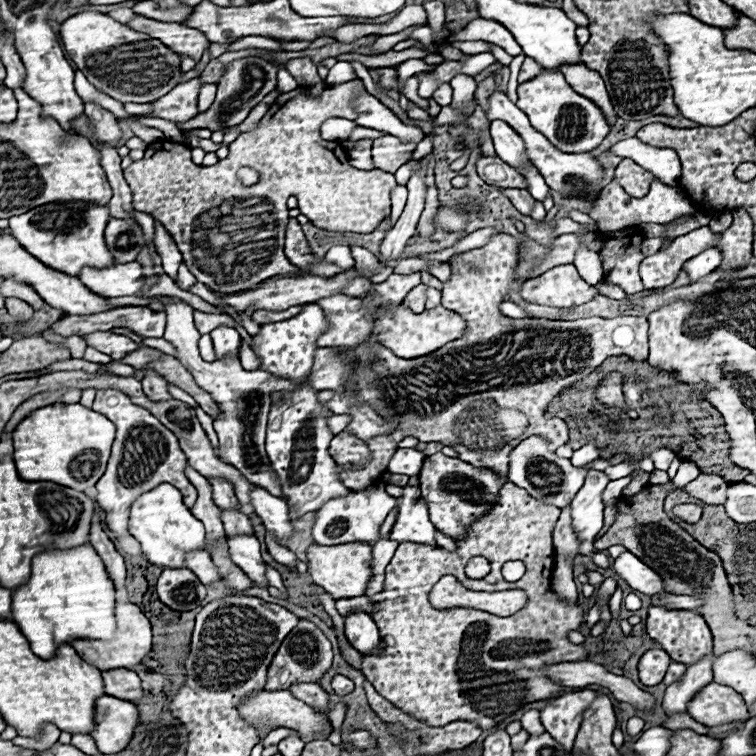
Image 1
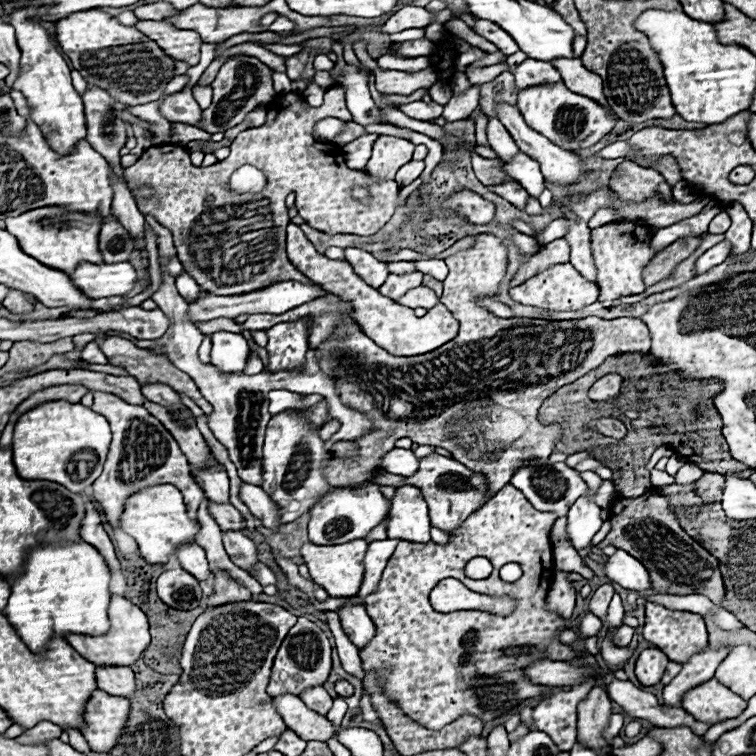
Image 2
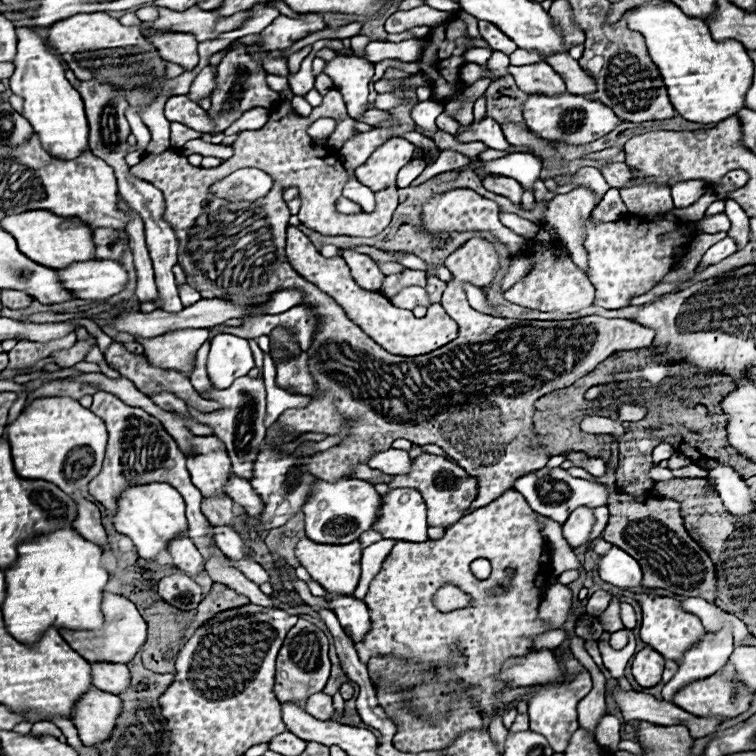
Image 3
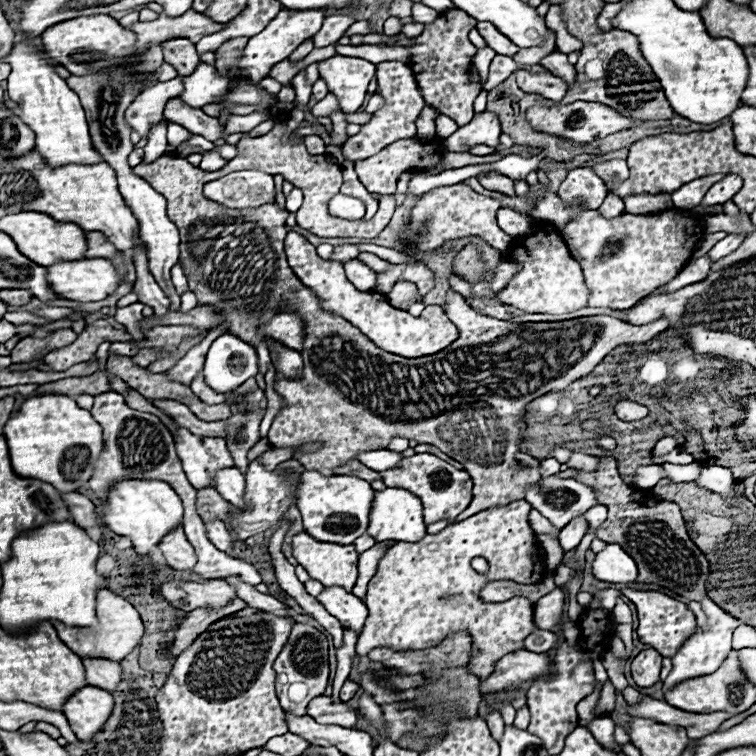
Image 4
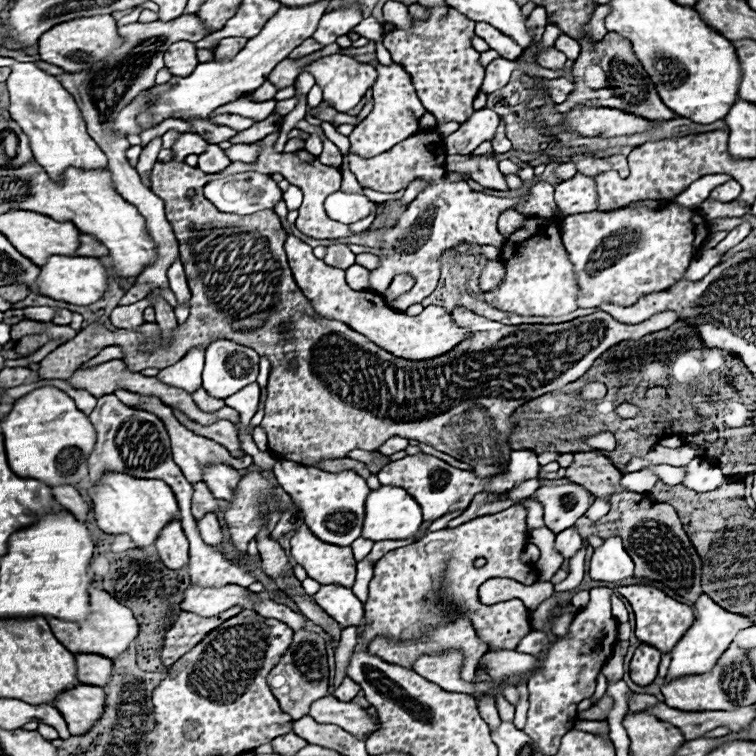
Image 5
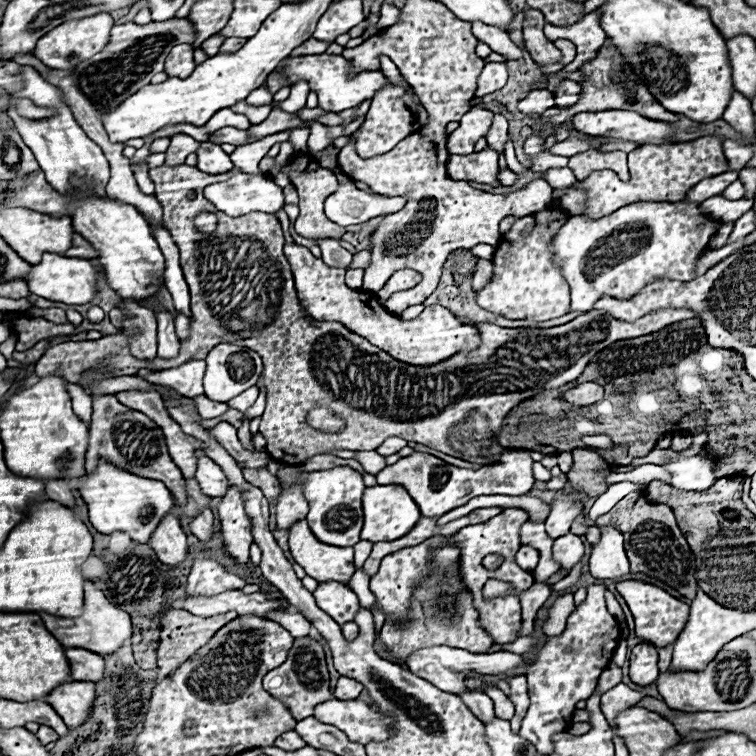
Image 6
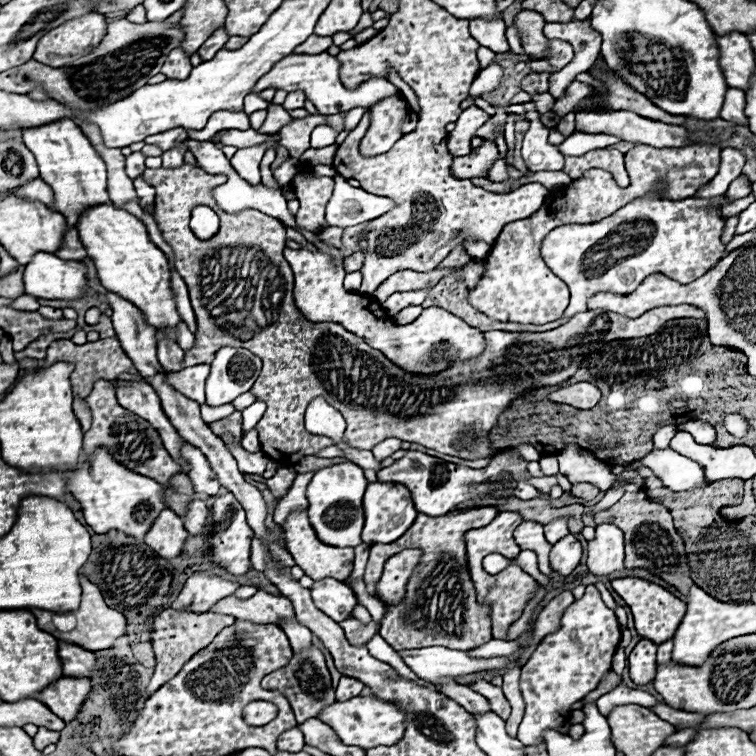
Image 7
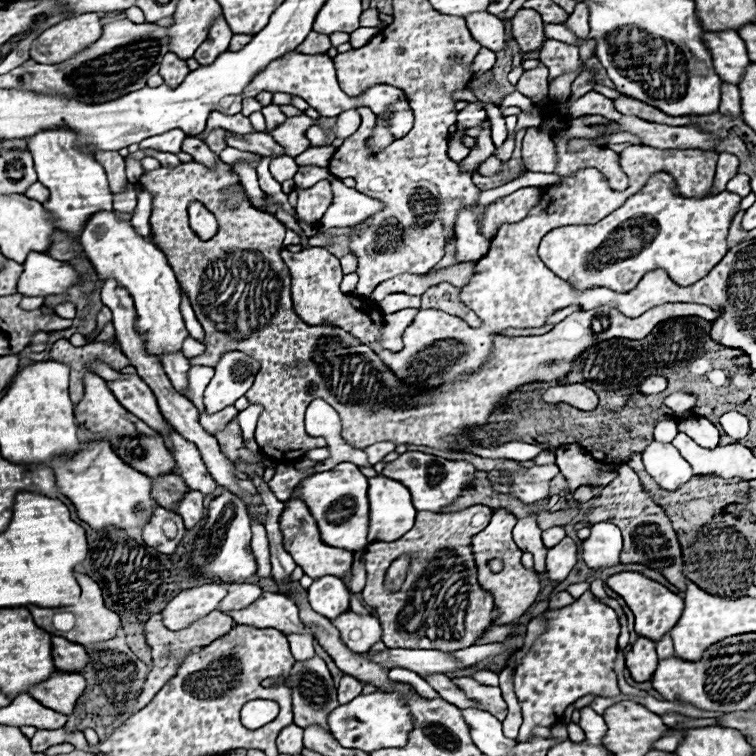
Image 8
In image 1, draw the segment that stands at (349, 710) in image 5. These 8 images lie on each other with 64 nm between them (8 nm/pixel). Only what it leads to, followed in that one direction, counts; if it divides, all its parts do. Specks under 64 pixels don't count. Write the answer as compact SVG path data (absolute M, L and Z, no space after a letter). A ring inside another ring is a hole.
M296 684L290 688L290 692L316 710L326 710L330 706L330 696L320 684Z

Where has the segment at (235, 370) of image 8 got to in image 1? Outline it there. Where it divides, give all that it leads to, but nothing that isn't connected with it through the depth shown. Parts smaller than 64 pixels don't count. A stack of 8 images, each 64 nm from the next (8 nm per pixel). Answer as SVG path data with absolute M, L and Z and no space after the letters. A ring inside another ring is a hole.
M220 326L216 330L210 332L212 342L214 342L214 352L216 352L216 360L224 360L228 356L240 356L240 346L242 346L242 338L234 328L226 328Z

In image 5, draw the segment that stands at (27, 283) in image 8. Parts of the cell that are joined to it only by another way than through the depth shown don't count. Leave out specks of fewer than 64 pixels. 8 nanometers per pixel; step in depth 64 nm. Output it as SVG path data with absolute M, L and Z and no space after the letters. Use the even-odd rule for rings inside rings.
M50 256L50 260L46 260L46 264L40 268L36 282L40 296L48 296L52 300L76 306L88 306L100 300L106 286L108 286L106 268L100 264L98 258L86 258L86 256Z

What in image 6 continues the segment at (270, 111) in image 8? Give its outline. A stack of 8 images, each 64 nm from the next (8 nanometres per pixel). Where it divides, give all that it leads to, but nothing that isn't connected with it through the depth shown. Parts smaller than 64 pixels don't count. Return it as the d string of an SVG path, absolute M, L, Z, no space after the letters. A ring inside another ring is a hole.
M272 106L272 112L270 116L262 122L262 124L256 124L256 126L250 126L250 136L254 138L264 138L264 136L270 136L270 134L276 134L276 132L284 132L288 128L294 128L294 126L300 126L302 120L298 116L292 116L284 110L280 110L278 106Z

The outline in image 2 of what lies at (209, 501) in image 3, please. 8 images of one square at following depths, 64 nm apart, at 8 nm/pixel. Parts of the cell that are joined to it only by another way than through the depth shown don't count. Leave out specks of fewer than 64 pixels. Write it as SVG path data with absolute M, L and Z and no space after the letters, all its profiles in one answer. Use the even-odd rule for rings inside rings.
M208 502L208 512L212 518L218 522L222 530L242 530L244 528L244 518L242 514L230 504L218 504L218 502Z

